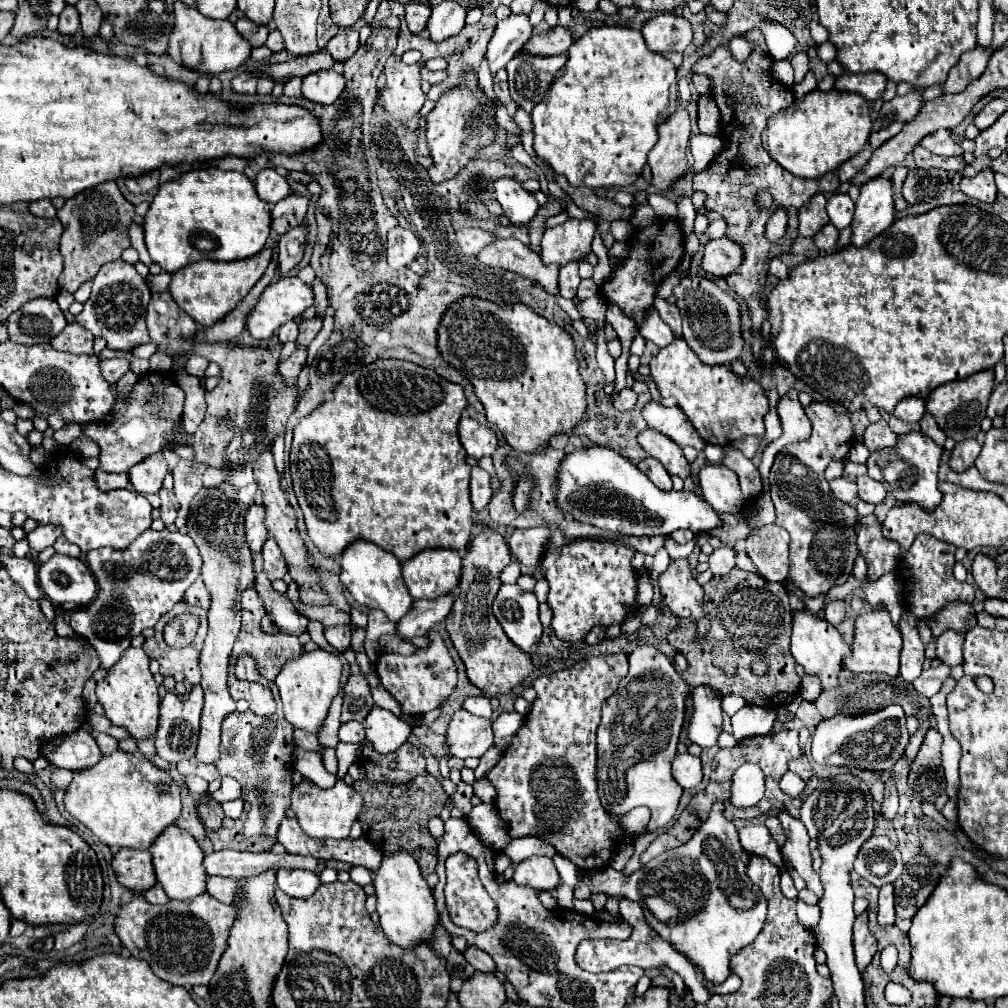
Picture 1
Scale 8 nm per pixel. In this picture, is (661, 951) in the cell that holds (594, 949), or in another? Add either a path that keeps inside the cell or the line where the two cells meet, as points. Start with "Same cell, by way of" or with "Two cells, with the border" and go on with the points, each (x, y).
Same cell, by way of (655, 959)

